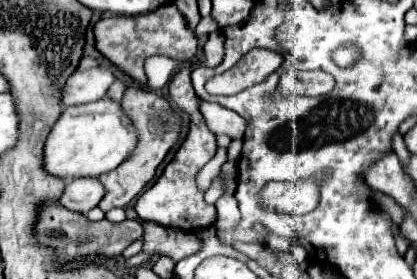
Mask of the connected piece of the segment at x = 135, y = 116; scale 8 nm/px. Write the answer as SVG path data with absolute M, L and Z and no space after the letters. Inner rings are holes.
M130 85L124 91L120 105L122 105L124 115L132 121L134 129L138 131L138 143L136 143L134 151L126 157L126 161L122 161L116 169L98 177L106 189L104 199L98 203L98 207L102 211L110 211L114 207L126 207L136 195L140 195L140 191L154 179L156 169L162 163L162 159L166 157L166 153L170 151L170 147L178 141L180 125L182 125L178 113L172 109L172 105L164 97L160 97L152 91L140 89L136 85Z

